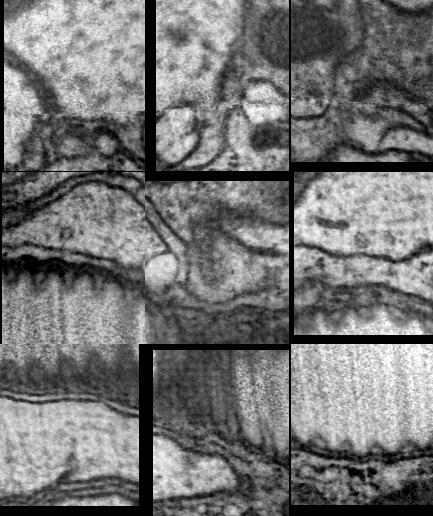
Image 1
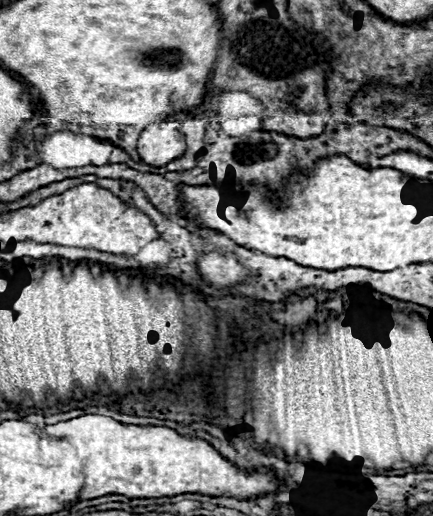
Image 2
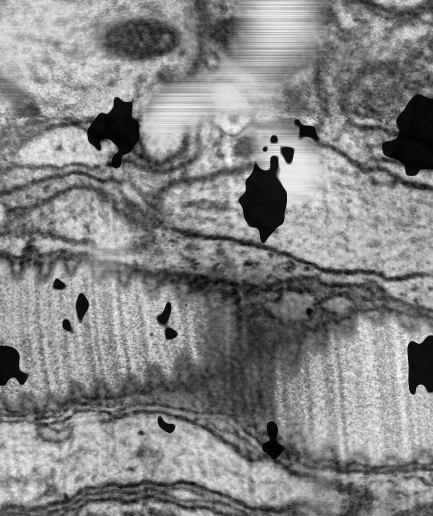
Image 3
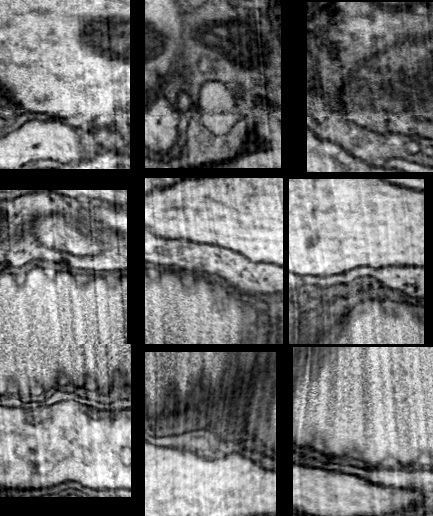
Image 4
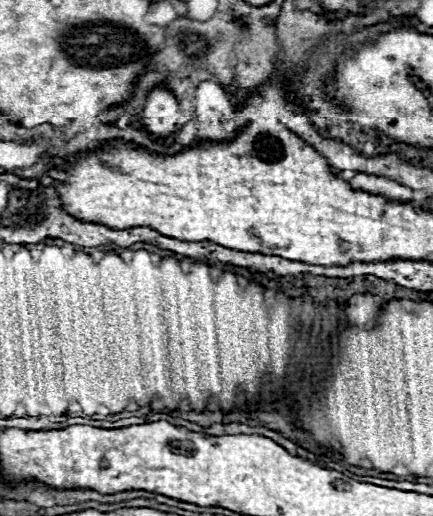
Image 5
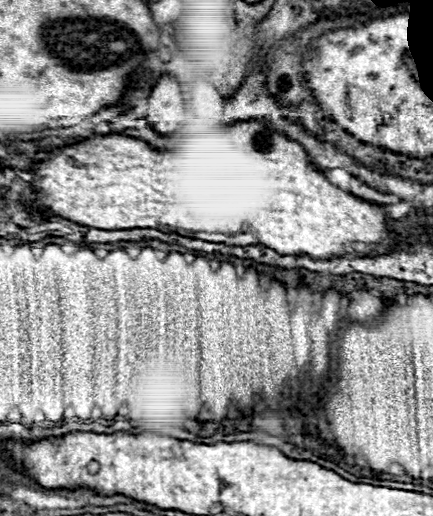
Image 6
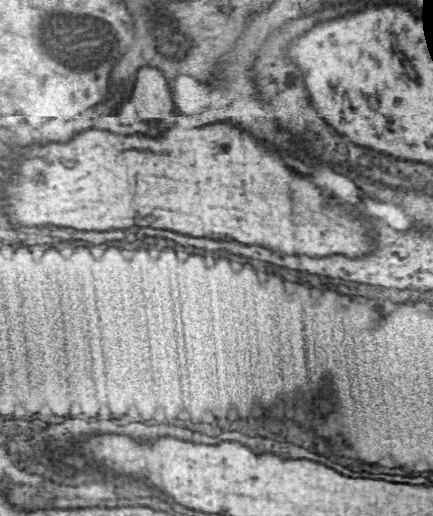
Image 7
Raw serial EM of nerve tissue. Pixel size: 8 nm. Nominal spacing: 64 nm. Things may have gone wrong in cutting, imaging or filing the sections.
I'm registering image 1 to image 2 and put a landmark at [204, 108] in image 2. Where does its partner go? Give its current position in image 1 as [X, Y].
[215, 91]

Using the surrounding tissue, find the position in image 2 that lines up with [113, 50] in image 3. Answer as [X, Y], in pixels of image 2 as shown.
[123, 64]

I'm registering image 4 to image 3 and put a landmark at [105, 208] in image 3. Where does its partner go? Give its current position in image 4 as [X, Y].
[86, 223]

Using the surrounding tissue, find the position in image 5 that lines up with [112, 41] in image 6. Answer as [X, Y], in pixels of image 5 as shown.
[109, 41]

